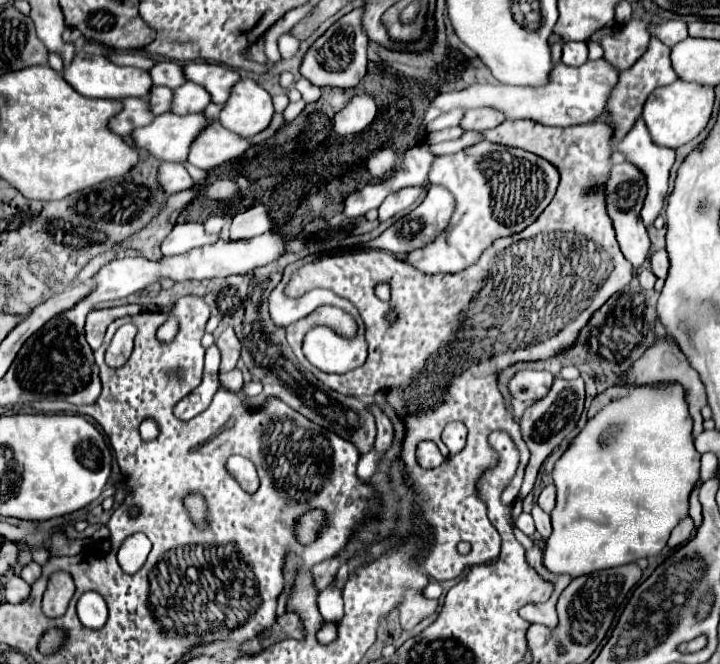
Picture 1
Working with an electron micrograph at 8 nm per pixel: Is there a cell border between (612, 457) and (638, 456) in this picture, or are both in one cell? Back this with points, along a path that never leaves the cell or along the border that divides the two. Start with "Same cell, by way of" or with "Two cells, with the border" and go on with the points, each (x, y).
Same cell, by way of (625, 461)

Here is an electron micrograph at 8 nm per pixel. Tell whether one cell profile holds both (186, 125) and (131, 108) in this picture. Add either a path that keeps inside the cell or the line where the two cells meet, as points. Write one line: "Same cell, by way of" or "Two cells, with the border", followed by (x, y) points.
Two cells, with the border (129, 140), (130, 135), (133, 133), (134, 129), (142, 128), (143, 126), (149, 125), (154, 120), (155, 116)

